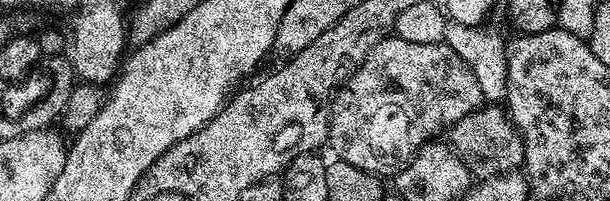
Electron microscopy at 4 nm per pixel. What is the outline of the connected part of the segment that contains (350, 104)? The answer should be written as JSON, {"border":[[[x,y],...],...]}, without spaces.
{"border":[[[393,35],[377,43],[374,51],[370,51],[370,55],[366,55],[366,59],[356,68],[356,74],[347,78],[343,88],[333,96],[328,126],[330,149],[341,161],[367,173],[375,173],[381,179],[392,179],[411,163],[424,145],[439,138],[440,132],[450,130],[464,116],[480,108],[484,100],[467,59],[458,55],[451,46],[445,43],[410,43]]]}

